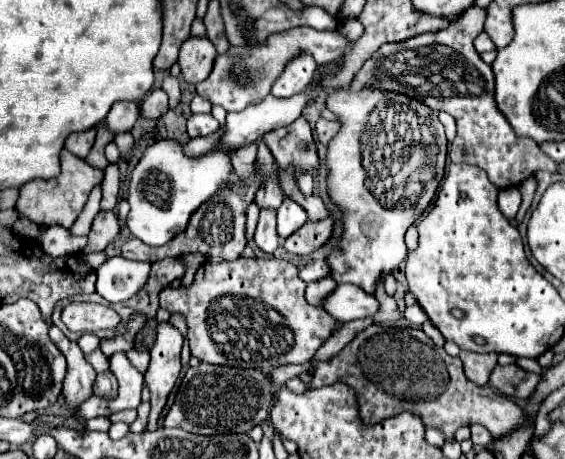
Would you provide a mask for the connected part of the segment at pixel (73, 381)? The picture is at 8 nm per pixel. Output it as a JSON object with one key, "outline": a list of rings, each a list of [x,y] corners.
{"outline":[[[56,327],[50,329],[50,339],[56,343],[56,347],[64,353],[64,357],[68,361],[68,373],[66,373],[66,379],[64,379],[62,395],[64,395],[70,411],[76,413],[78,407],[86,399],[92,397],[92,385],[94,385],[94,379],[96,379],[96,371],[84,359],[78,343],[66,339],[62,331],[58,331]]]}

